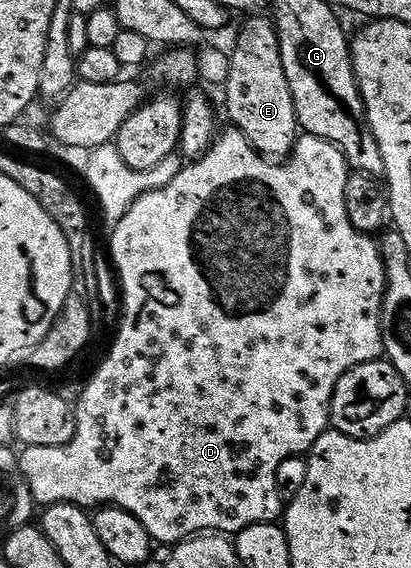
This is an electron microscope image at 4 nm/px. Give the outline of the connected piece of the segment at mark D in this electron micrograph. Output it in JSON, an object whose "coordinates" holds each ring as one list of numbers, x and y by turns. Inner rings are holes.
{"coordinates":[[226,127,221,133,222,130,203,153,178,168,164,186,144,190,118,221,113,222,110,257,122,284,122,318,118,321,114,342,90,382,81,386,79,399,73,405,76,431,72,439,60,447,27,445,21,450,23,453,17,454,18,469,39,506,61,501,83,507,115,505,136,515,151,539,163,541,166,547,203,531,236,535,252,523,277,522,284,513,284,499,276,491,276,467,280,467,280,459,305,454,310,444,328,428,336,379,356,363,376,361,383,356,378,316,386,276,377,240,371,234,355,231,344,211,346,156,332,143,311,133,299,132,285,157,271,159,265,153,256,152,238,129]]}

